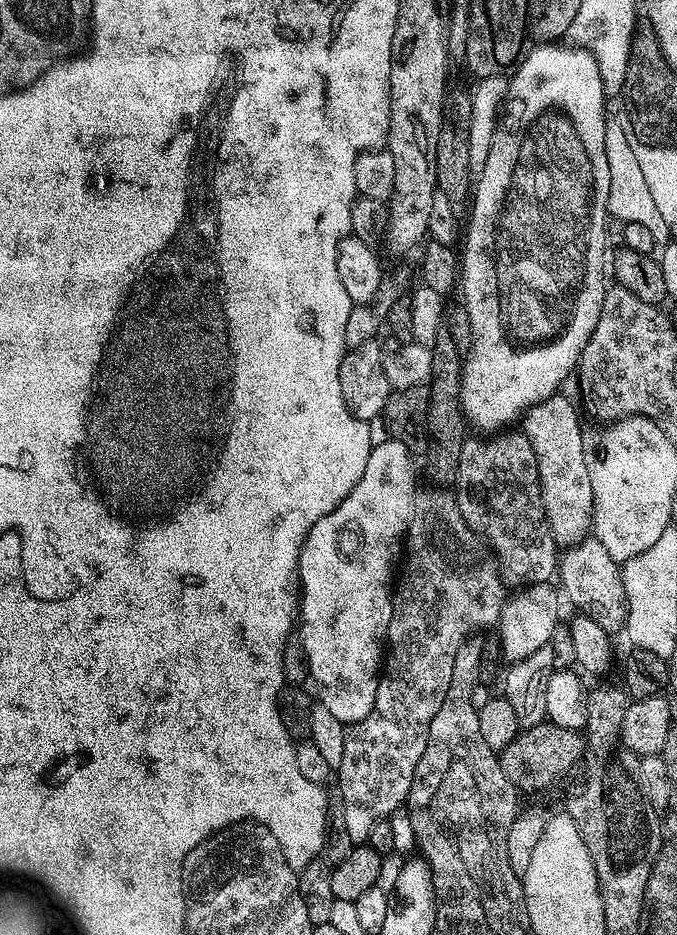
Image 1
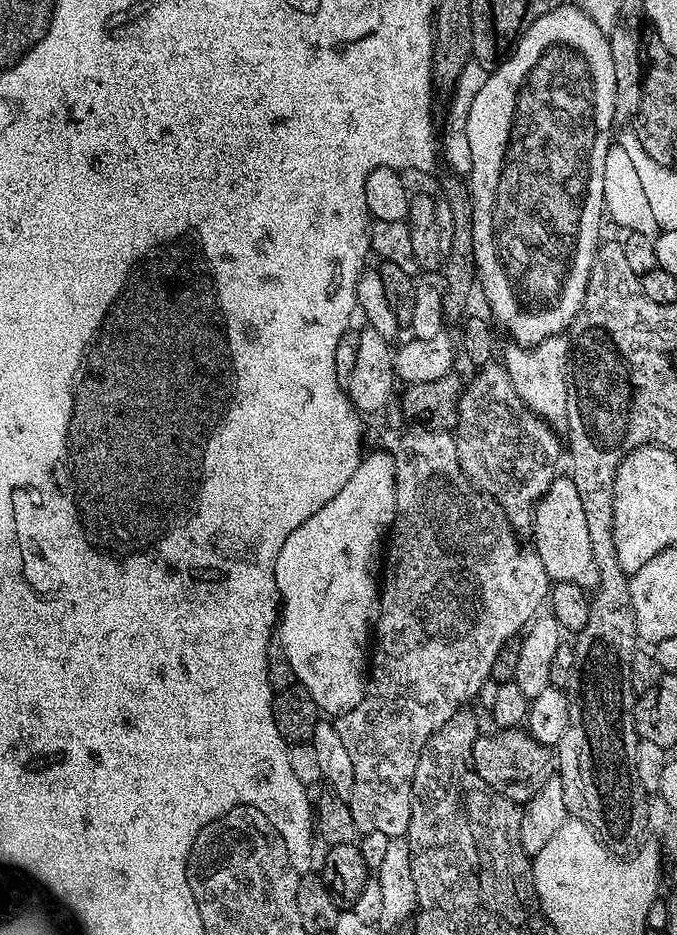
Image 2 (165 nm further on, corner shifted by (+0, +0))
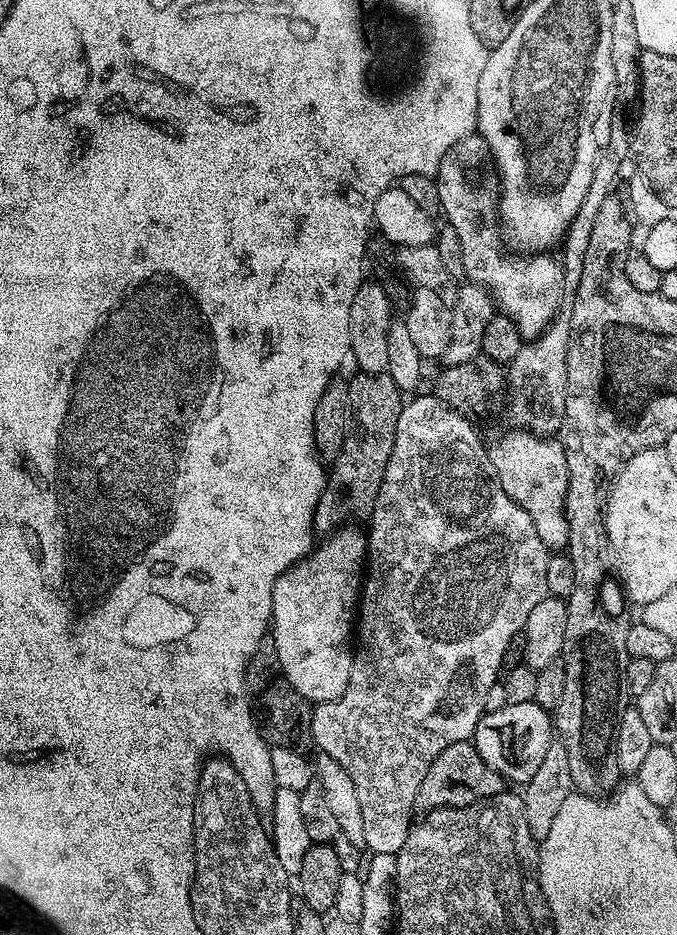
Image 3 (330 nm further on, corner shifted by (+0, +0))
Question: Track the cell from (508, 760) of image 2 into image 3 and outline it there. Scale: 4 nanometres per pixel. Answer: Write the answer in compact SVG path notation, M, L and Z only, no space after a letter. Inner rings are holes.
M472 740L454 742L454 746L446 746L438 758L426 770L426 778L422 778L422 786L418 786L416 795L417 813L433 812L436 808L461 808L476 804L479 800L488 800L505 791L506 781L503 776L492 770L478 754Z

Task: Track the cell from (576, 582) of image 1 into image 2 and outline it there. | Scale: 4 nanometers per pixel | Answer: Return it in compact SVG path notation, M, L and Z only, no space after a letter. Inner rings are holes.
M556 478L537 501L530 532L536 535L534 551L538 558L542 558L542 566L546 566L549 581L574 582L574 586L579 588L595 589L600 581L600 571L594 562L594 546L590 546L582 498L578 498L578 490L571 478Z

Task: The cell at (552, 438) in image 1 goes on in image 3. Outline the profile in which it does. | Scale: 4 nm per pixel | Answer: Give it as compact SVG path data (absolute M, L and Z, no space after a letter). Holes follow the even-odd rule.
M473 134L454 142L454 146L446 150L434 179L438 186L442 216L445 216L443 219L450 226L454 226L454 234L458 234L462 242L464 276L471 283L480 284L492 295L497 309L515 322L525 341L541 336L546 326L556 316L556 311L560 309L564 289L564 265L557 257L555 260L552 254L528 254L521 258L506 247L502 225L498 219L500 178L496 174L492 155L483 138L479 134Z

